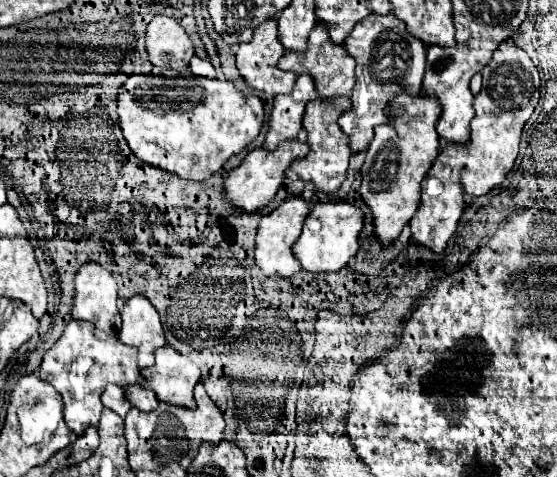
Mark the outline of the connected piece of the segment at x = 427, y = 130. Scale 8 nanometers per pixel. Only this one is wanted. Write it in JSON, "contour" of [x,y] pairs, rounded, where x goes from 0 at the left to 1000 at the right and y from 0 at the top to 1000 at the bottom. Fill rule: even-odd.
{"contour":[[[715,195],[693,224],[697,254],[671,270],[671,291],[661,308],[657,338],[646,354],[650,392],[646,409],[654,426],[668,438],[671,455],[671,497],[686,514],[700,514],[725,480],[725,472],[743,455],[754,421],[754,384],[765,371],[776,338],[790,312],[790,287],[783,279],[783,254],[794,237],[786,203],[750,195],[729,199]]]}

